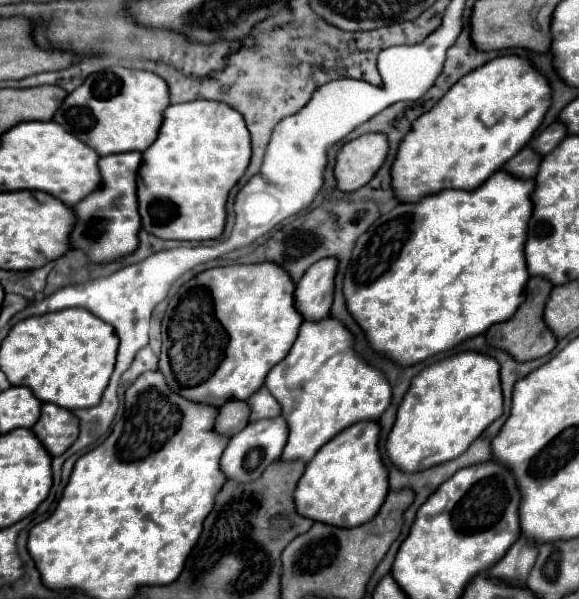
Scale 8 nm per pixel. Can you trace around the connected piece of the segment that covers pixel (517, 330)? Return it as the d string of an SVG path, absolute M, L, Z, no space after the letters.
M531 278L527 282L525 302L519 306L519 310L515 312L515 316L511 320L507 320L507 322L491 326L485 332L485 338L487 338L489 346L507 352L517 362L535 360L535 358L541 358L541 356L549 354L555 348L555 344L557 344L557 338L553 336L553 332L543 322L543 308L545 308L545 302L547 302L551 290L553 290L553 286L547 280L543 280L543 278Z

